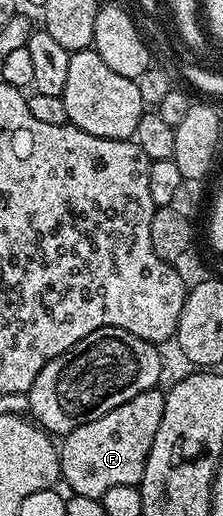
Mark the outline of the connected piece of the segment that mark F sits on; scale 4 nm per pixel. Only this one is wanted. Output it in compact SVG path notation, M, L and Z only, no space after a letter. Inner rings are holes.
M160 388L147 390L134 396L134 400L126 400L126 404L118 404L106 416L98 416L98 420L63 435L58 446L63 485L68 485L72 494L98 499L106 488L118 488L118 484L139 487L158 424L162 424L164 395Z

